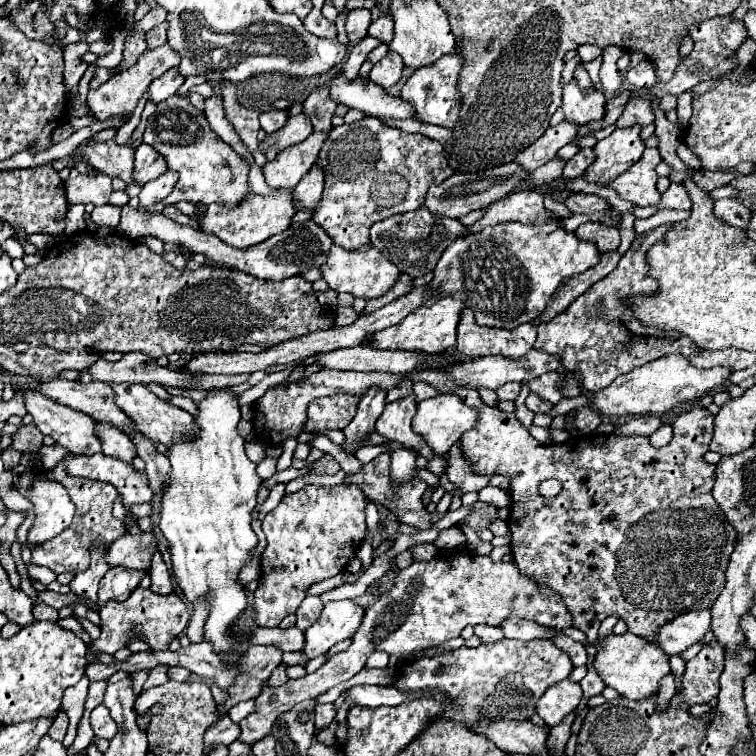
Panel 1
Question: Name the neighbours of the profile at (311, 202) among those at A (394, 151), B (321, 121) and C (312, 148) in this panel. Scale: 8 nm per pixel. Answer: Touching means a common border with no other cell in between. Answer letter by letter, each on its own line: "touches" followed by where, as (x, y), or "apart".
A: touches (323, 186)
B: apart
C: touches (303, 176)

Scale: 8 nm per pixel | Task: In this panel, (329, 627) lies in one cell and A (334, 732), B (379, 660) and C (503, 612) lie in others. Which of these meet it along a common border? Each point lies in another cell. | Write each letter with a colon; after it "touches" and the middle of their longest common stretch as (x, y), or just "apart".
A: apart
B: apart
C: touches (362, 615)

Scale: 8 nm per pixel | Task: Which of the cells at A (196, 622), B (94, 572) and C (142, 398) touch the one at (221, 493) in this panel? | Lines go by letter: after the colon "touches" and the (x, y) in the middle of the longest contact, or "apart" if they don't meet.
A: touches (205, 618)
B: apart
C: touches (191, 438)

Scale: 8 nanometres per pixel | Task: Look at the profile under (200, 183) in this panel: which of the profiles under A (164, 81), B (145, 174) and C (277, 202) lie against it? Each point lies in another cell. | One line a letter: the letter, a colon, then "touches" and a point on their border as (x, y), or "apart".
A: touches (166, 99)
B: touches (158, 152)
C: touches (226, 205)

